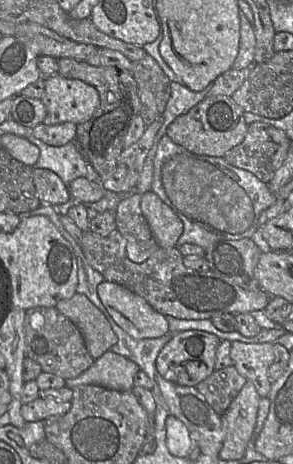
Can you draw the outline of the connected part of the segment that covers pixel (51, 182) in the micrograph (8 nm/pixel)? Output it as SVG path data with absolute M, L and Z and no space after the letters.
M33 168L33 184L42 205L59 205L66 203L71 195L69 188L53 171Z

